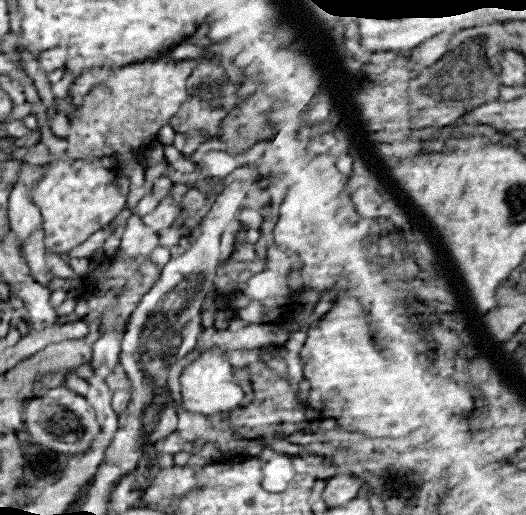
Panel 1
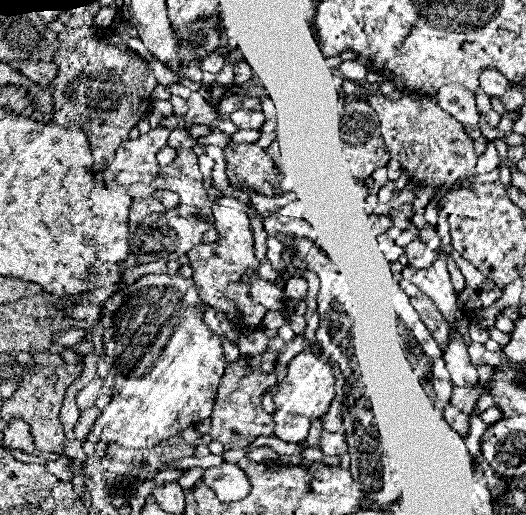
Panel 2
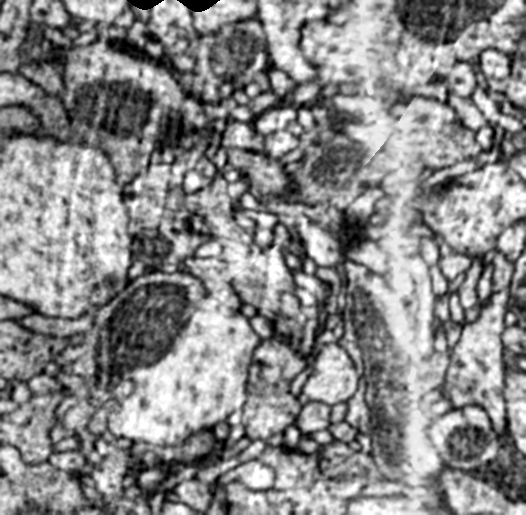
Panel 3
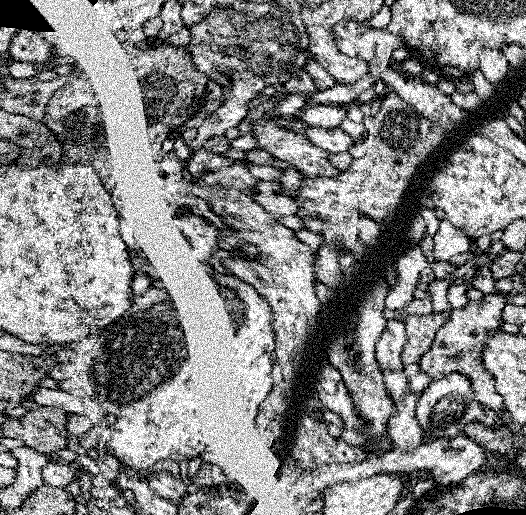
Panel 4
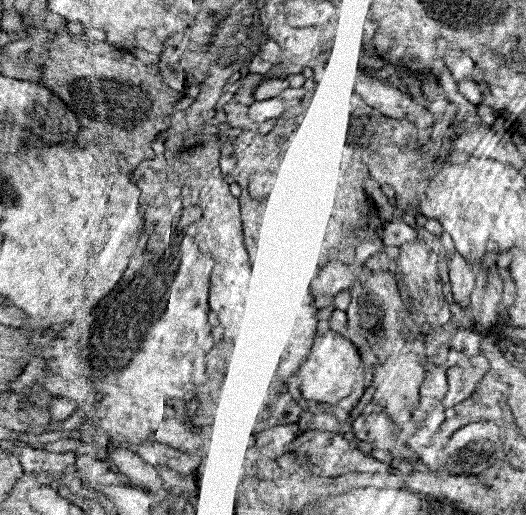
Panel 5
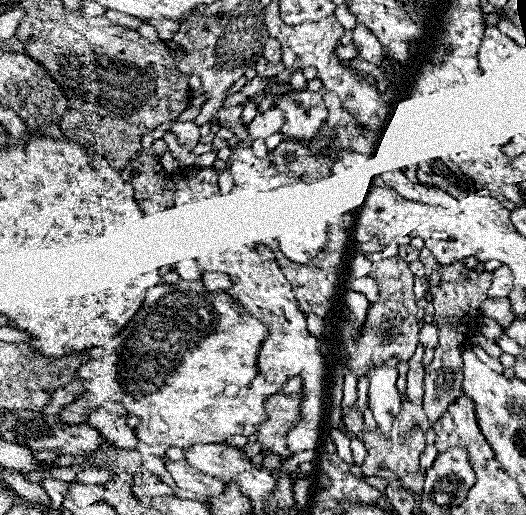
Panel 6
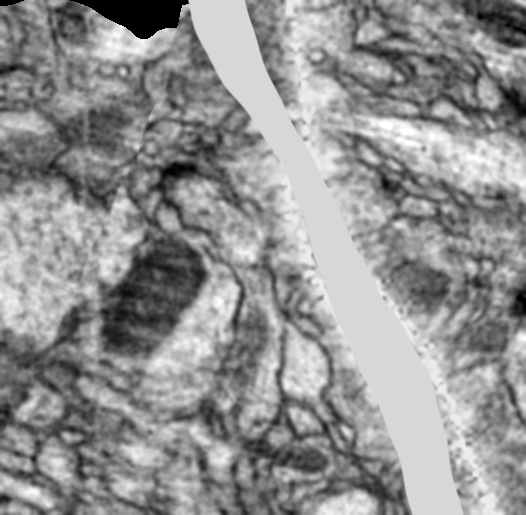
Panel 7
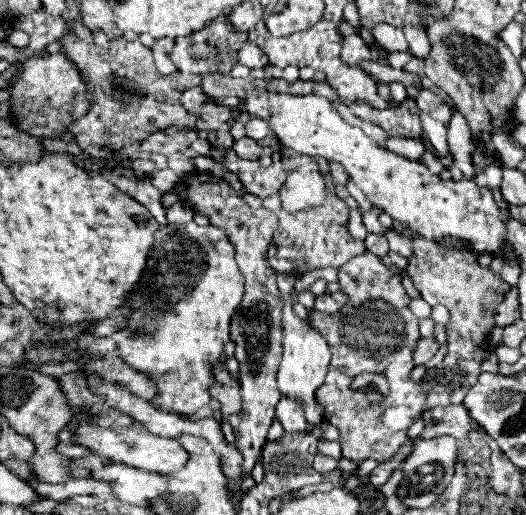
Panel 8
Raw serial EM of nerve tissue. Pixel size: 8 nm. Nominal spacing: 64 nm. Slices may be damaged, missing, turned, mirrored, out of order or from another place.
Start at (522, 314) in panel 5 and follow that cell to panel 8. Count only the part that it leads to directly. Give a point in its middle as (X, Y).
(514, 333)

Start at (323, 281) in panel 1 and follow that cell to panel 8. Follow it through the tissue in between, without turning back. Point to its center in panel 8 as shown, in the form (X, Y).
(257, 330)

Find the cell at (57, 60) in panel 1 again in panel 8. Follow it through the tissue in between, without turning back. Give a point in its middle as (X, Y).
(420, 46)

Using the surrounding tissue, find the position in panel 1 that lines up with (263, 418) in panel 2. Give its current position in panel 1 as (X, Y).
(252, 411)

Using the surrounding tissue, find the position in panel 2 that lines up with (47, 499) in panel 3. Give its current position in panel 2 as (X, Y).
(41, 503)

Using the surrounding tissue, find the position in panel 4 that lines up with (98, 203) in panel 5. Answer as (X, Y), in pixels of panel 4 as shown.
(70, 229)

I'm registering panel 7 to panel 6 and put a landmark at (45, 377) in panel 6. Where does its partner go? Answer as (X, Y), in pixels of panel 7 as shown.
(13, 370)

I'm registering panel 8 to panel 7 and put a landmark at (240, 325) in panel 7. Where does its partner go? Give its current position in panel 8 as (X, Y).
(241, 318)

